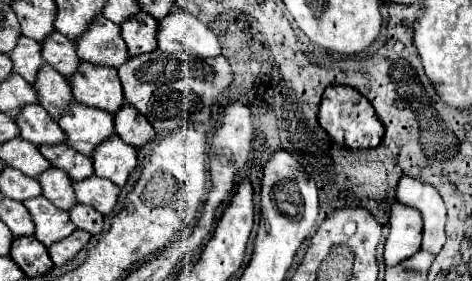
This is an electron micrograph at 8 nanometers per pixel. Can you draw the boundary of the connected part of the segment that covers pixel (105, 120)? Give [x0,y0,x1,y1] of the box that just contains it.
[58,101,114,157]

